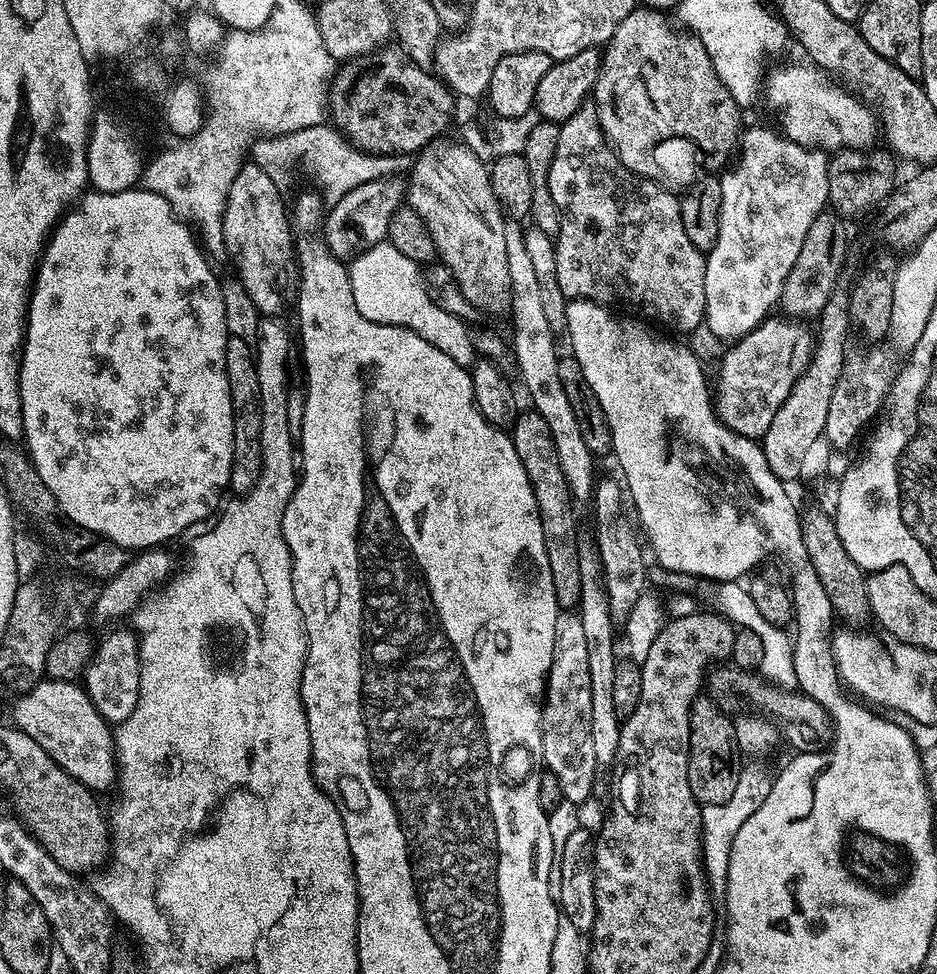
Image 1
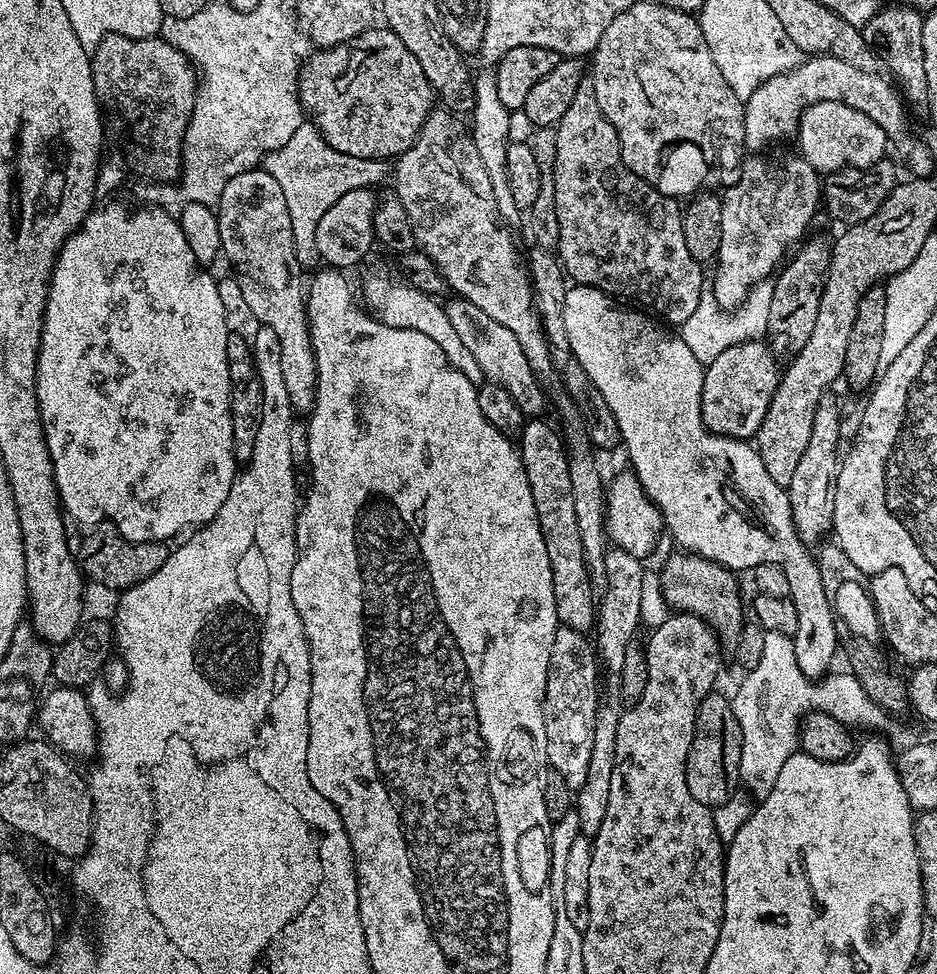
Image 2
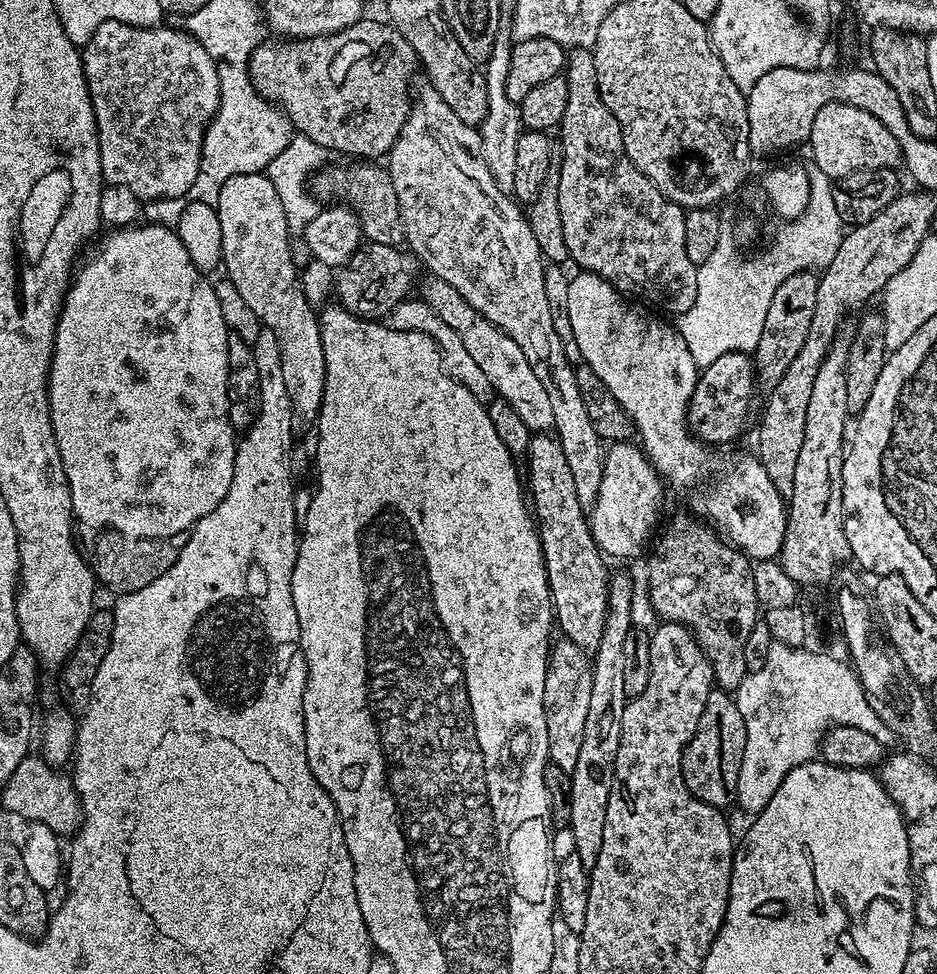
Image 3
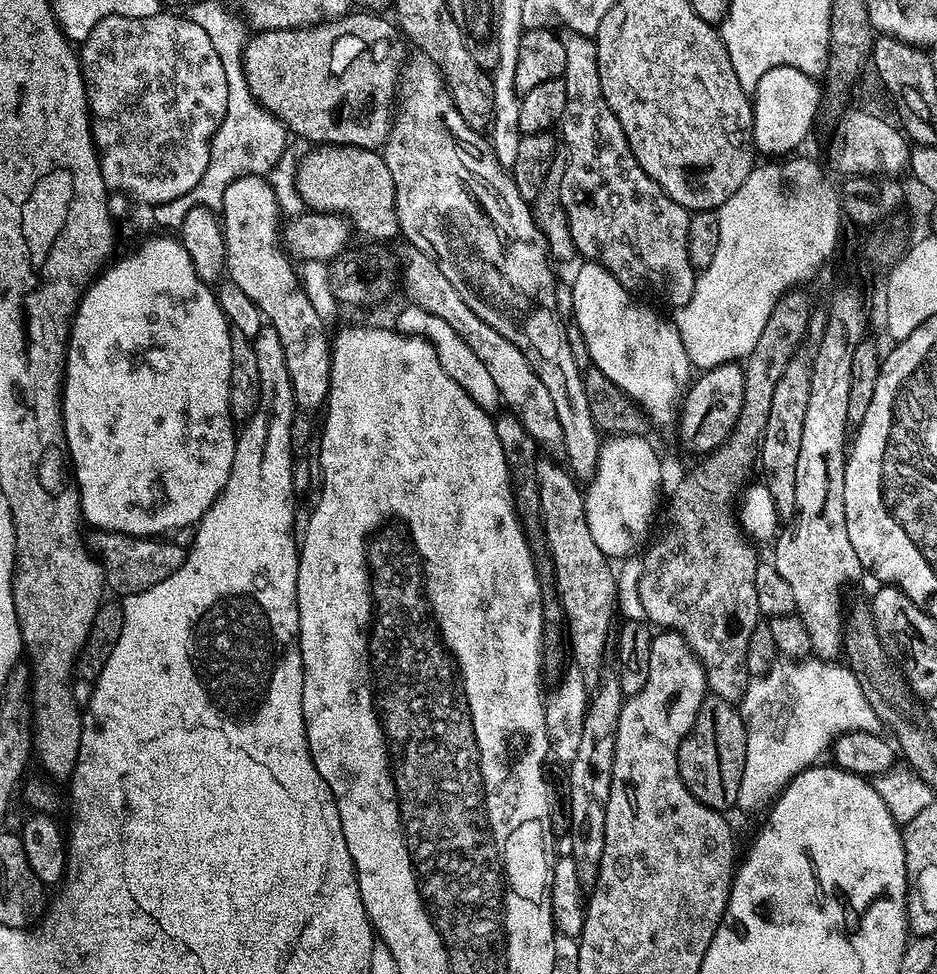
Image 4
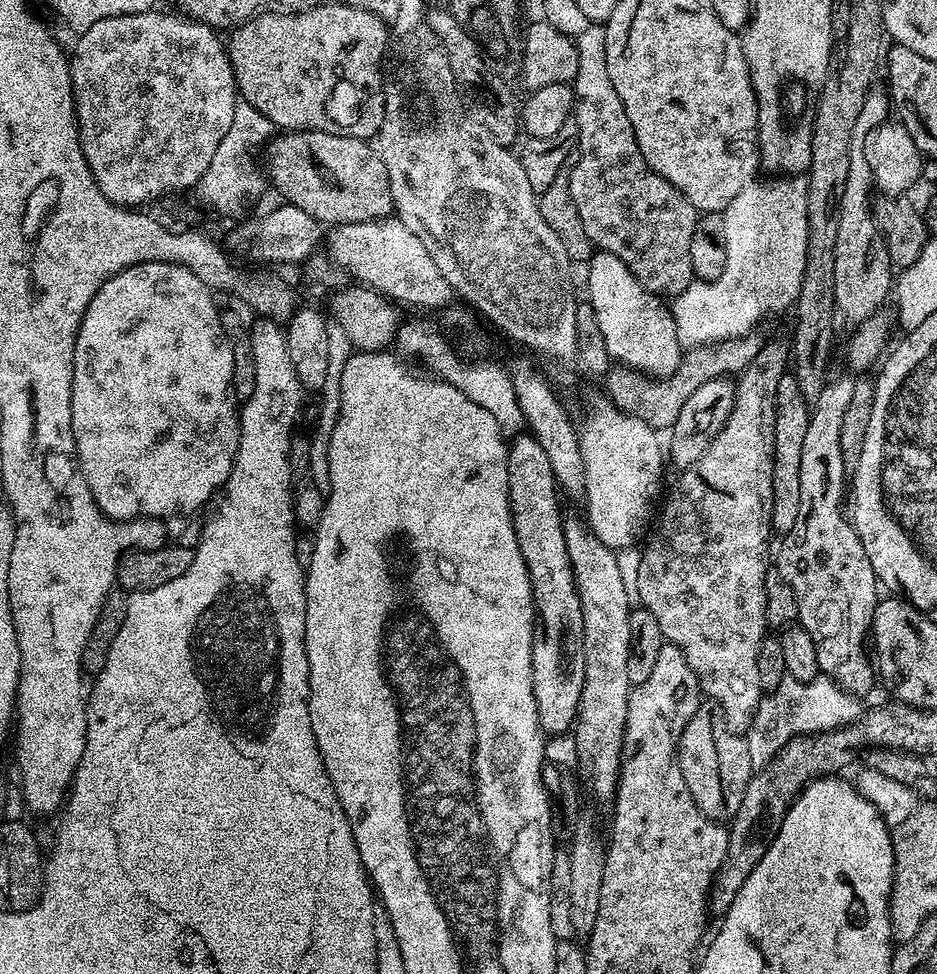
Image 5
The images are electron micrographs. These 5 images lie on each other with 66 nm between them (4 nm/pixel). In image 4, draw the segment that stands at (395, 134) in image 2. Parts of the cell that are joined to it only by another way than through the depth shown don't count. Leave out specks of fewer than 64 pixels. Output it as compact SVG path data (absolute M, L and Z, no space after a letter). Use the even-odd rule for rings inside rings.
M352 10L338 20L327 20L309 28L257 31L253 35L256 37L244 45L244 77L250 94L266 111L277 116L293 137L313 140L311 143L316 146L349 144L355 148L379 149L392 129L398 65L404 52L397 25L384 18L368 10Z

